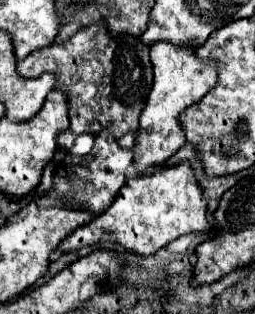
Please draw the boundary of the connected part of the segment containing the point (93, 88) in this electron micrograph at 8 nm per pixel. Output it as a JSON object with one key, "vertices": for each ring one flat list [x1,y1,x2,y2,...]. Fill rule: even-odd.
{"vertices":[[105,22,81,28,69,40,53,44,49,48,35,50,25,60,17,62,21,76,41,76,43,72,55,72,59,76,57,88,69,92,69,120,71,126,57,144,69,150,79,134,99,132,99,124,111,130,117,138,137,130,139,116,145,108,147,96,153,86,153,66,149,60,149,46,139,36,119,34,113,36]]}

